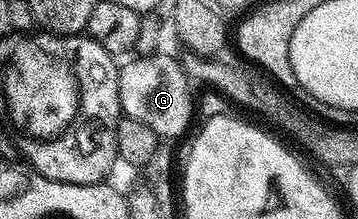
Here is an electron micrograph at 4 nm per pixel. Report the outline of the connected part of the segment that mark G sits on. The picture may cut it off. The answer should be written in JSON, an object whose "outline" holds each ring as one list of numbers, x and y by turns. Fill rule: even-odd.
{"outline":[[163,51,122,62,119,70,119,108,122,116,145,123,160,139,179,137,191,125,191,85,187,73]]}

